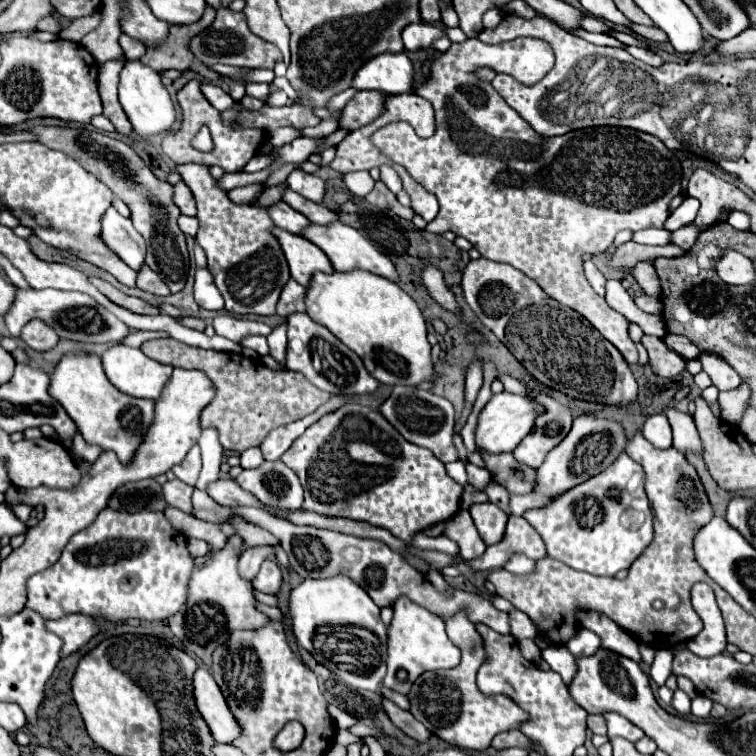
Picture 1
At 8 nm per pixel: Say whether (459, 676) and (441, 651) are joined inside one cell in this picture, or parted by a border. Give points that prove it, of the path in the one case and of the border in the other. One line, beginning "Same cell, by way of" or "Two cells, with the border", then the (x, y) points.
Two cells, with the border (407, 696), (414, 681), (420, 675), (435, 670), (451, 669), (460, 664), (460, 648), (453, 645), (449, 639), (445, 620)

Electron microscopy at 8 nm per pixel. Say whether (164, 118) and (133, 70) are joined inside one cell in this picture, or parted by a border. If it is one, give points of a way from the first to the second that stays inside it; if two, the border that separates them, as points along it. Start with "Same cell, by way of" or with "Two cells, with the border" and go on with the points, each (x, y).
Same cell, by way of (141, 80)

